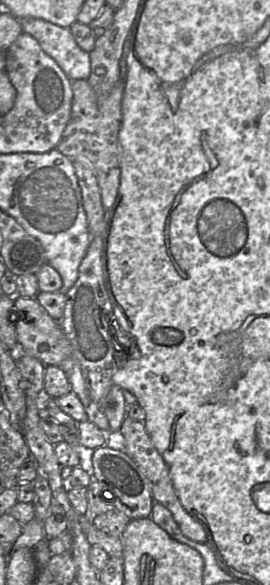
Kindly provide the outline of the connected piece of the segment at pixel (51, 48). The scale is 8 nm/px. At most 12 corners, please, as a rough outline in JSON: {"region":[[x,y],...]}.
{"region":[[19,19],[71,80],[87,80],[90,52],[69,28]]}

